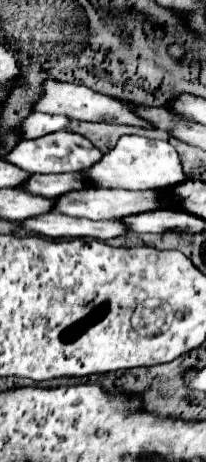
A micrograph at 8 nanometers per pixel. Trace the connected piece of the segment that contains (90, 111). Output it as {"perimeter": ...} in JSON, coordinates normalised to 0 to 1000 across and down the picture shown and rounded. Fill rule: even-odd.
{"perimeter":[[[233,173],[214,182],[214,208],[194,212],[194,221],[175,221],[155,229],[175,242],[223,242],[223,247],[311,247],[330,255],[359,260],[408,260],[408,264],[534,264],[534,268],[631,268],[631,273],[680,273],[680,277],[748,277],[738,264],[718,264],[709,255],[650,247],[650,238],[544,212],[515,203],[476,203],[417,186],[379,186],[379,182],[301,182],[301,177],[262,177]]]}

